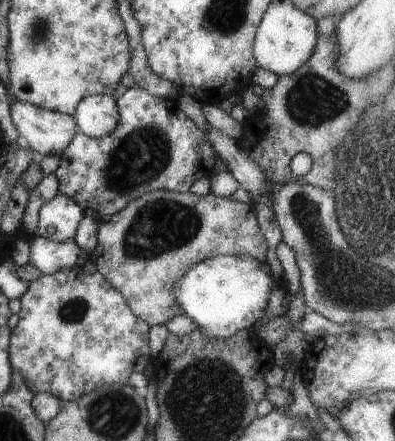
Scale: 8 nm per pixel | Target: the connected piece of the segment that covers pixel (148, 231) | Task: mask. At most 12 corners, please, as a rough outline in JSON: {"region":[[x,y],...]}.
{"region":[[153,191],[98,222],[90,258],[151,327],[219,255],[265,263],[252,204]]}

